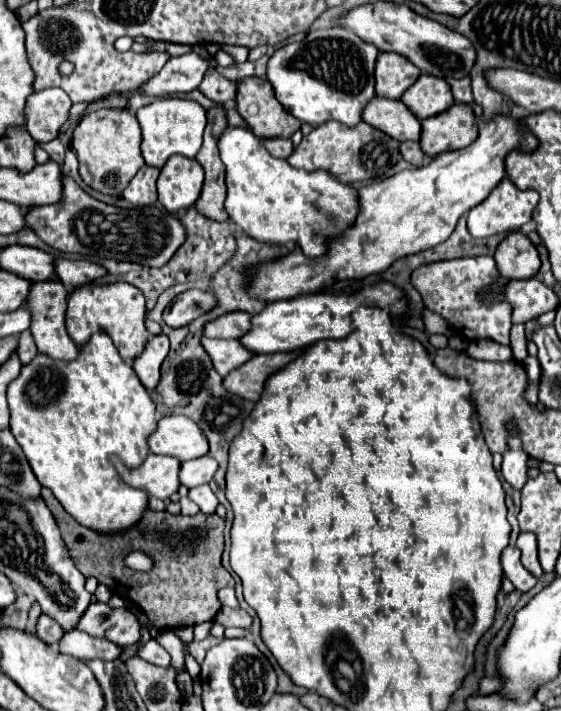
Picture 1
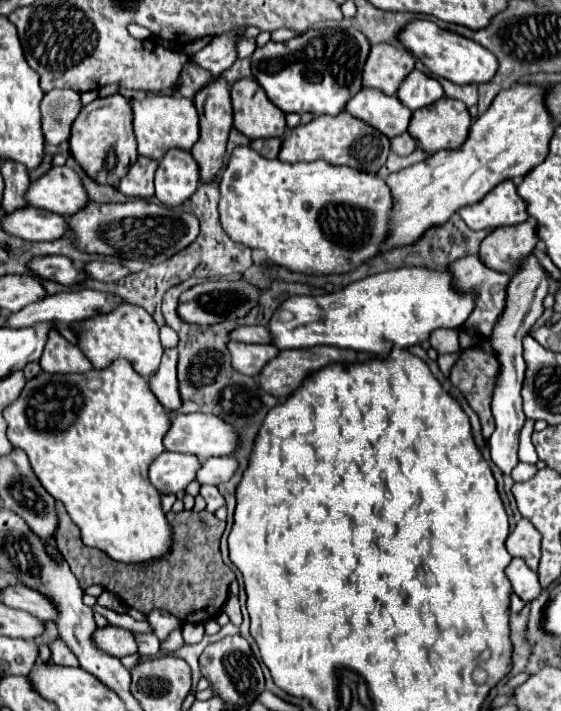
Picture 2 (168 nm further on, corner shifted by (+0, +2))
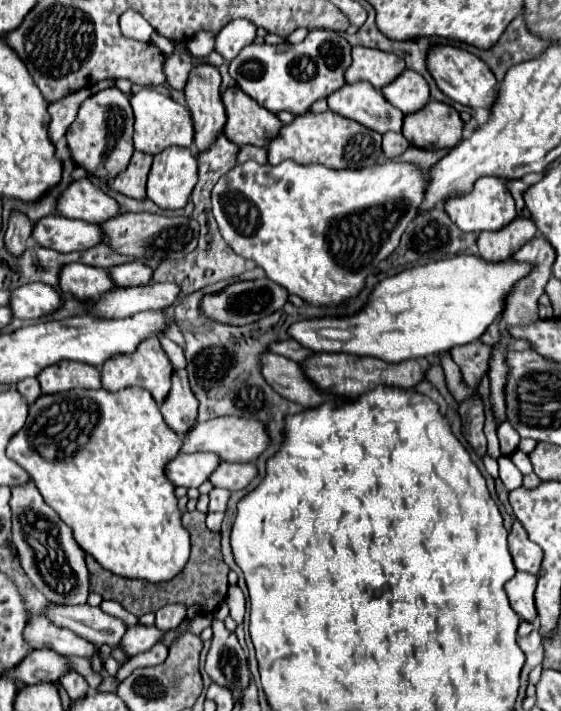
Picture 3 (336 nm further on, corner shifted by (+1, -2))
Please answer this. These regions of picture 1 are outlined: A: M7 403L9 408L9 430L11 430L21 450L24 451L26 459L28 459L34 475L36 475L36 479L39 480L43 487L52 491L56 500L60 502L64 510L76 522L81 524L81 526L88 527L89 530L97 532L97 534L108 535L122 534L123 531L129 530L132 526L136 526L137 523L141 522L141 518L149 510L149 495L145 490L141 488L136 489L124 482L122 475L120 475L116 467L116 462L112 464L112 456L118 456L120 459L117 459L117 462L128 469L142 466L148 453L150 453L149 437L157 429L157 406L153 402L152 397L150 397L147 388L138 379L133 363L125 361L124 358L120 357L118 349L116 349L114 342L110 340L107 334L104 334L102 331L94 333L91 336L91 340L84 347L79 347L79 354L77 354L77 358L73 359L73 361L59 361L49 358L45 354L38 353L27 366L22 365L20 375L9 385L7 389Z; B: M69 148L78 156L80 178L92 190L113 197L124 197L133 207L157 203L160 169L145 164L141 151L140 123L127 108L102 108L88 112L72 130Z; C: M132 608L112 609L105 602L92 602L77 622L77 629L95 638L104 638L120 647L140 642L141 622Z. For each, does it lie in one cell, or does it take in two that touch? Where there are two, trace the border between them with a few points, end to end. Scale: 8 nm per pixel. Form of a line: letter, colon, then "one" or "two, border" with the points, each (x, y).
A: one
B: two, border (144, 162), (123, 189), (122, 196)
C: one

